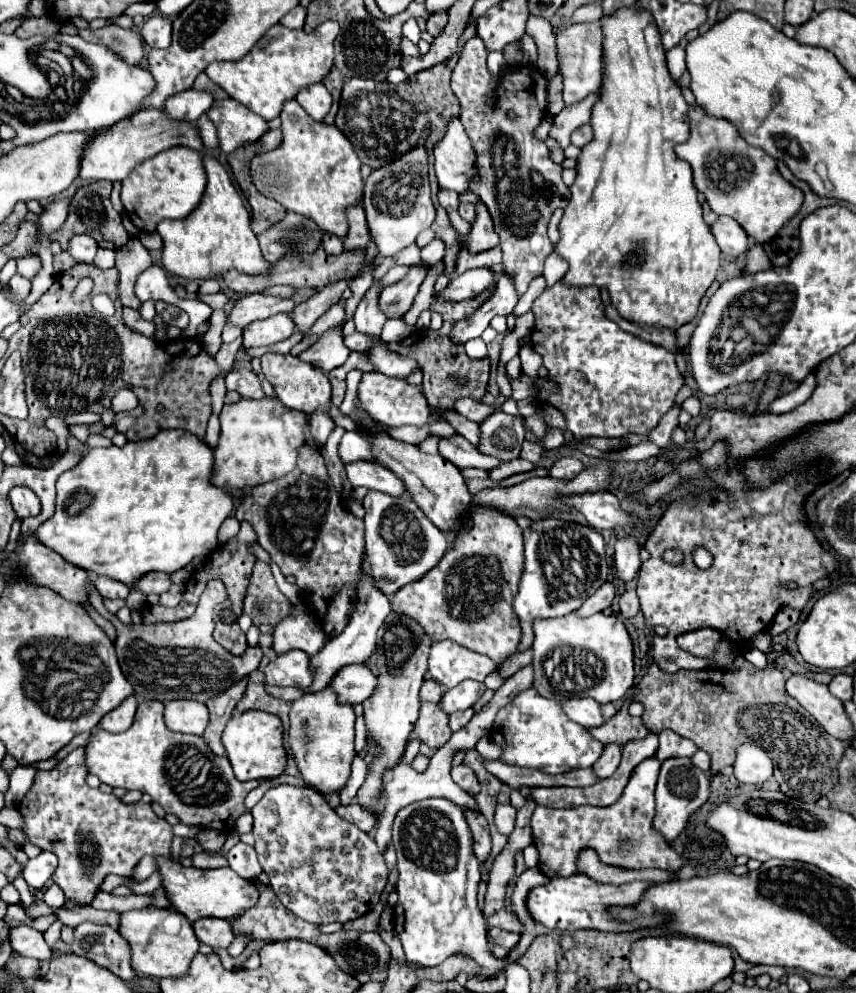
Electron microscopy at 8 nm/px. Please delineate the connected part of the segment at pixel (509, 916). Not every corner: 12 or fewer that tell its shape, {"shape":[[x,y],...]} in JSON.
{"shape":[[499,911],[489,919],[489,927],[523,933],[525,925],[515,913]]}

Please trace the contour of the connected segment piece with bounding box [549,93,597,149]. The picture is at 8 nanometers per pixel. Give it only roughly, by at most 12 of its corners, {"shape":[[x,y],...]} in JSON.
{"shape":[[597,93],[555,115],[549,137],[561,149],[571,133],[589,123]]}

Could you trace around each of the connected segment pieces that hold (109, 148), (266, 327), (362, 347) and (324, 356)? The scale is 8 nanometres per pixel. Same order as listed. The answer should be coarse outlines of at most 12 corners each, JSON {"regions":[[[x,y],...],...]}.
{"regions":[[[145,109],[87,143],[79,177],[123,181],[175,145],[201,151],[193,125]],[[277,313],[243,329],[243,347],[285,341],[295,331],[291,313]],[[351,333],[345,337],[345,345],[351,351],[364,353],[371,341],[363,333]],[[329,329],[299,359],[323,371],[343,365],[349,349]]]}

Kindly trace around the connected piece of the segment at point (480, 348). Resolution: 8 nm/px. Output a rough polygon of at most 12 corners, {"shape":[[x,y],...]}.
{"shape":[[471,339],[465,343],[465,353],[471,359],[487,357],[485,341]]}

